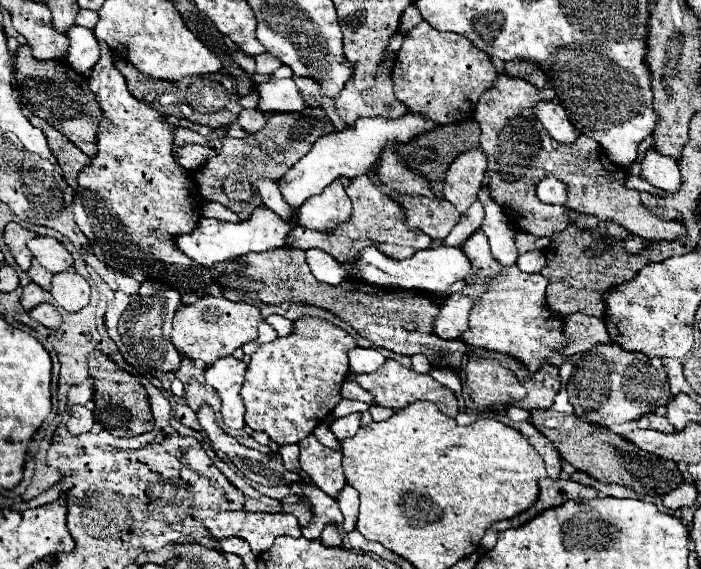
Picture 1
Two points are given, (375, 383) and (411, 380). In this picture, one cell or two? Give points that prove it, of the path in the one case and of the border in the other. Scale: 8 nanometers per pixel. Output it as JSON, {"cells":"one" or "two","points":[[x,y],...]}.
{"cells":"one","points":[[393,379]]}

